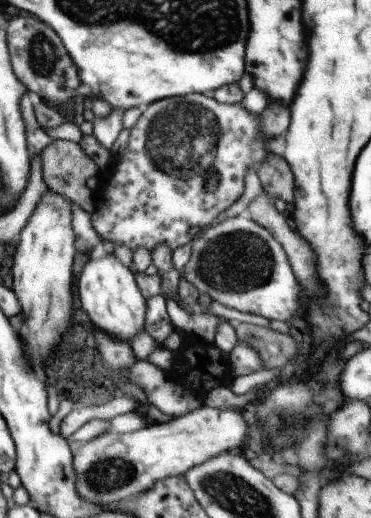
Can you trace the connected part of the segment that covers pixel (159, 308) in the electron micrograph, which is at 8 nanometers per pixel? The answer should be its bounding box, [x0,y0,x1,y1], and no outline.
[144,294,175,345]

